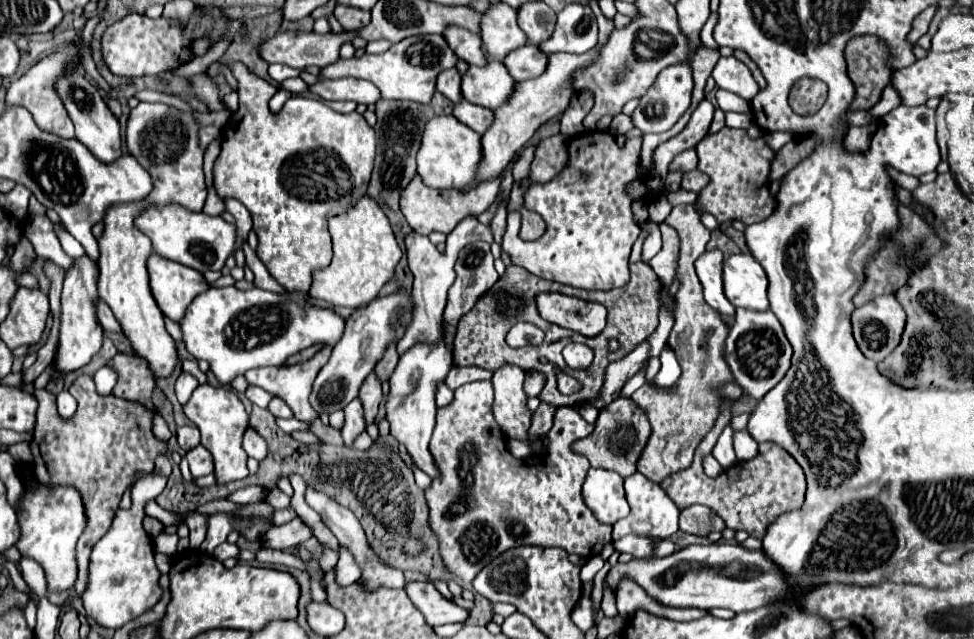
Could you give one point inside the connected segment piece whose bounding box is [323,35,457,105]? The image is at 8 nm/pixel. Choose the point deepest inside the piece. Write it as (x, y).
(409, 70)

